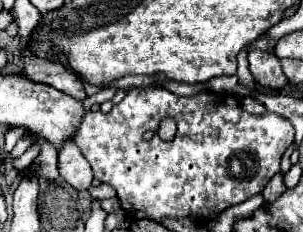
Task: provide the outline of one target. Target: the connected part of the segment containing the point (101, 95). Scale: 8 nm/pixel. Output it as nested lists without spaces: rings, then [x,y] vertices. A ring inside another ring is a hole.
[[[112,87],[110,89],[100,90],[92,96],[88,96],[83,102],[85,112],[88,112],[94,104],[102,104],[106,101],[111,101],[116,91],[117,88]]]

